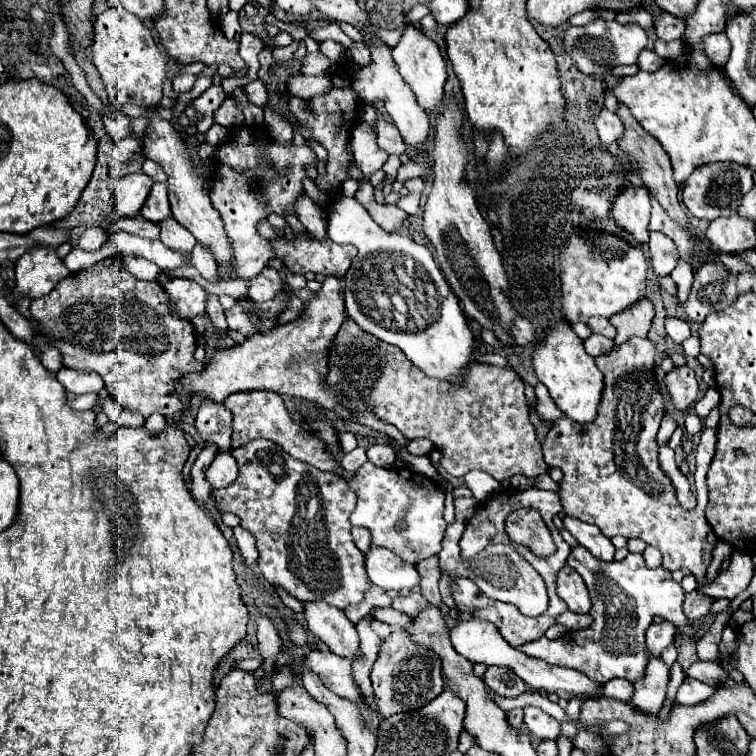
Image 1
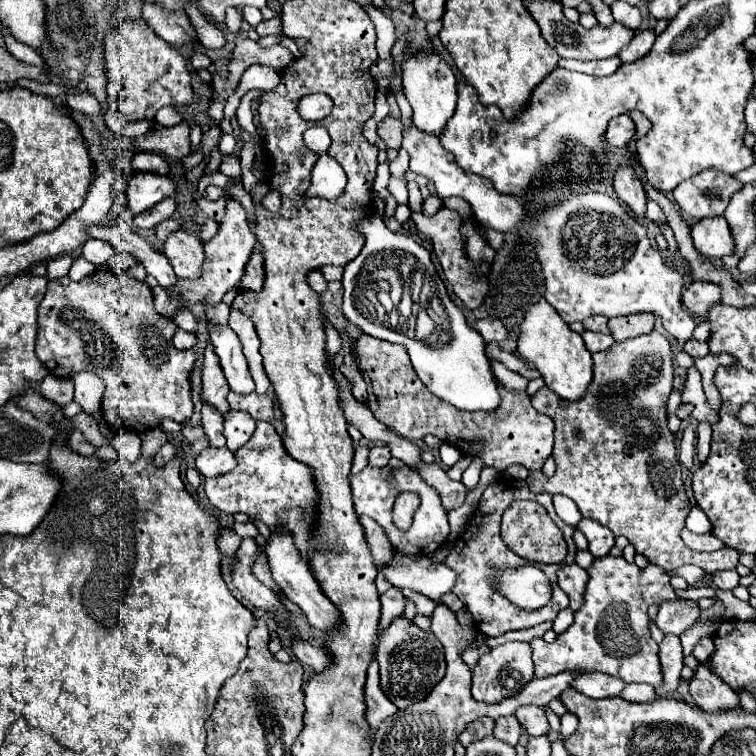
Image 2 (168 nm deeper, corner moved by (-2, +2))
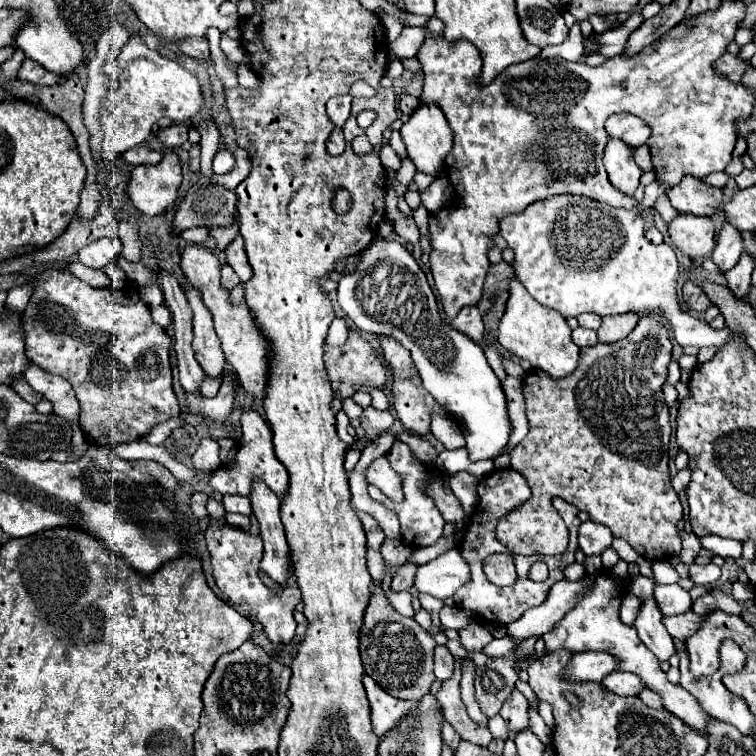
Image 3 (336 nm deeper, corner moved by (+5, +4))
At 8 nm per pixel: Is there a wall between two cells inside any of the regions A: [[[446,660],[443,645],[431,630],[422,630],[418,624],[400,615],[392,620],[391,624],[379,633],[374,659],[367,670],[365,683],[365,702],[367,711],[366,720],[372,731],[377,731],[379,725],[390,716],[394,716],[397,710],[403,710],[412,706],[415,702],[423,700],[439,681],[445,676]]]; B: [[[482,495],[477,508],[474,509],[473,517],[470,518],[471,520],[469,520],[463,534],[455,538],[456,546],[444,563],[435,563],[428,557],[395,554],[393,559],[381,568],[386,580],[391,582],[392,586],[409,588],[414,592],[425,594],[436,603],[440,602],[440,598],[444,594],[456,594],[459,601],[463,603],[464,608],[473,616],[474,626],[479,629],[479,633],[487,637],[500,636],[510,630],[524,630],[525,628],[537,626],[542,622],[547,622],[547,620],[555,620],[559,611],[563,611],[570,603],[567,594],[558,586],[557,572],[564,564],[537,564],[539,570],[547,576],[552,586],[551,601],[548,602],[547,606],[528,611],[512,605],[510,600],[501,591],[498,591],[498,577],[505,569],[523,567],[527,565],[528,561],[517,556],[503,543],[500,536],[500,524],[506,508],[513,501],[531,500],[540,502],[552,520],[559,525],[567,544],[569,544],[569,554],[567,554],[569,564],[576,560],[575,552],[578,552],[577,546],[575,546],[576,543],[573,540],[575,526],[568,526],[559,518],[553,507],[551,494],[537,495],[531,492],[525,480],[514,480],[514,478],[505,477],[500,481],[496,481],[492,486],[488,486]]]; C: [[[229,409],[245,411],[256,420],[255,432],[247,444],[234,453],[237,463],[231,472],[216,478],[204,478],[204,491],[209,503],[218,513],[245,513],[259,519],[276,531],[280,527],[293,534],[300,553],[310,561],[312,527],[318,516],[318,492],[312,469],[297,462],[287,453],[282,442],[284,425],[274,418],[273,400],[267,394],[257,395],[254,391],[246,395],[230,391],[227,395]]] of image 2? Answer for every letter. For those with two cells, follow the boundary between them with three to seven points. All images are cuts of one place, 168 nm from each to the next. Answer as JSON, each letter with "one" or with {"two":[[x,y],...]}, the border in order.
{"A":{"two":[[374,658],[379,674],[379,685],[398,708]]},"B":{"two":[[444,562],[456,574],[456,581],[452,587],[452,592]]},"C":{"two":[[256,421],[269,421],[281,435]]}}

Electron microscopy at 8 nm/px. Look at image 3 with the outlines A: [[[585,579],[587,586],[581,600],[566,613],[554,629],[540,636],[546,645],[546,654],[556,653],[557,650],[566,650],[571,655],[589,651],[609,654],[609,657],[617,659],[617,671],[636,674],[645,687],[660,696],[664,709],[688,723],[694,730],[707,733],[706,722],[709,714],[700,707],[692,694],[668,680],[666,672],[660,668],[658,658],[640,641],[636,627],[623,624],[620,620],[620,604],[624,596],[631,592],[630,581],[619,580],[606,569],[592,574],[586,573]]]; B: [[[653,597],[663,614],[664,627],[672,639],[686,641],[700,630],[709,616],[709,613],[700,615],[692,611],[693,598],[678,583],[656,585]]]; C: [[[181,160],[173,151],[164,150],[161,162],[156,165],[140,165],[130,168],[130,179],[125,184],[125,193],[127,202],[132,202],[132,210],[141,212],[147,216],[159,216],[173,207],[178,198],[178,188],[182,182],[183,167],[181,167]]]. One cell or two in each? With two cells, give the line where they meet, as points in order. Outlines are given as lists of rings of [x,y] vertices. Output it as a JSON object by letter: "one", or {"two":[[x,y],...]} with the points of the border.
{"A":"one","B":{"two":[[691,610],[677,613],[663,617]]},"C":"one"}

